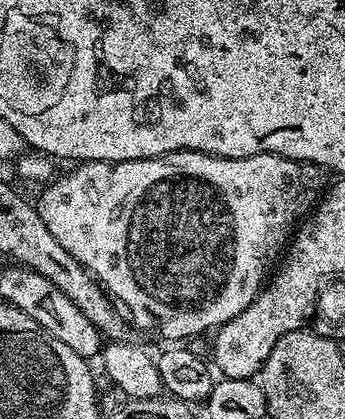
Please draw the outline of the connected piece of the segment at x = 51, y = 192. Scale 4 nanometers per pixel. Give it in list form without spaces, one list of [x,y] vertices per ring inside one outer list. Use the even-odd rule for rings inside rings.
[[[177,150],[173,154],[164,154],[158,158],[140,158],[126,162],[83,162],[69,169],[73,170],[67,171],[66,174],[58,173],[42,189],[46,190],[41,194],[39,209],[47,229],[124,307],[132,325],[134,322],[141,330],[158,330],[165,338],[189,338],[192,334],[203,333],[204,330],[216,331],[217,327],[231,321],[235,316],[239,316],[239,312],[248,308],[257,299],[257,293],[263,289],[263,283],[270,277],[271,271],[278,265],[299,223],[317,205],[327,189],[327,174],[320,166],[314,162],[296,162],[278,154],[218,158],[211,154],[200,154],[197,150]]]

